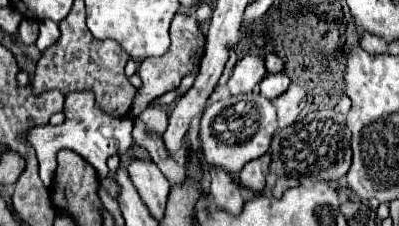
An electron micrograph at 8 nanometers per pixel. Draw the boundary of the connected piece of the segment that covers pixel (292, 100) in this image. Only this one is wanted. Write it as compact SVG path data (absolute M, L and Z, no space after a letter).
M290 84L290 88L282 96L272 100L272 104L278 110L280 128L290 126L298 118L300 110L304 108L304 102L306 102L306 92L304 92L304 88L296 86L296 84Z

